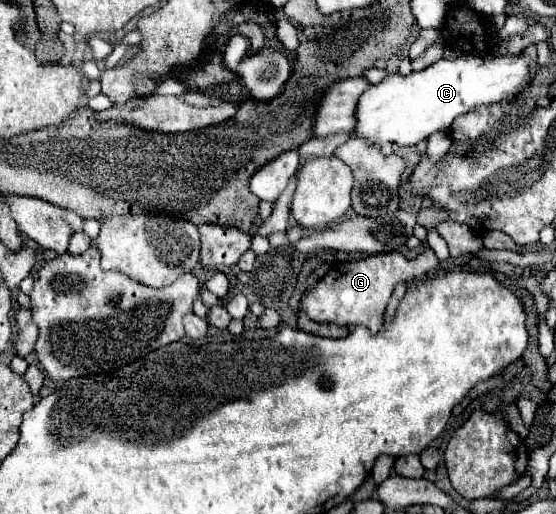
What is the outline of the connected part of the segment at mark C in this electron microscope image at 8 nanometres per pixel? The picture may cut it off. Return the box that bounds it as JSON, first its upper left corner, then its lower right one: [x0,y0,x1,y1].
[353,54,531,146]

